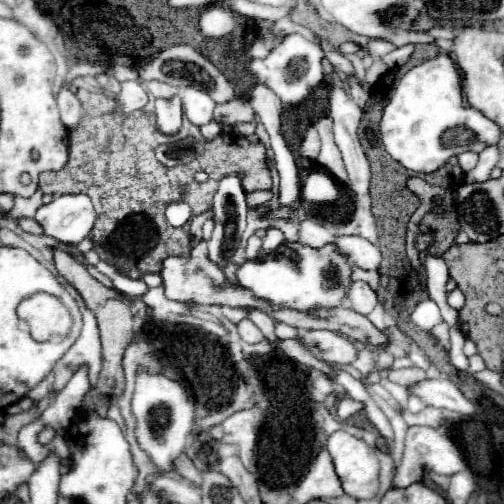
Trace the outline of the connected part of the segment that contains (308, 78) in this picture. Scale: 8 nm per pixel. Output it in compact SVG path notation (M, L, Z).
M288 34L268 54L268 58L252 60L248 70L258 82L272 88L280 96L284 106L290 106L290 104L300 104L312 92L312 88L322 82L322 58L324 50L316 42L310 42L302 34Z

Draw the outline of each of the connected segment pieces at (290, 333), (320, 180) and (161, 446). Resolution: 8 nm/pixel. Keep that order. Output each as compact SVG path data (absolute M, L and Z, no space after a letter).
M276 322L276 336L280 340L286 340L286 338L298 338L300 336L300 330L298 328L292 328L284 322Z
M312 172L302 186L302 196L318 204L338 202L338 186L328 172Z
M140 370L132 398L132 412L136 416L136 438L142 450L156 464L158 472L170 472L174 468L174 460L186 448L188 434L194 426L194 404L190 402L188 394L178 382L162 374L146 374Z

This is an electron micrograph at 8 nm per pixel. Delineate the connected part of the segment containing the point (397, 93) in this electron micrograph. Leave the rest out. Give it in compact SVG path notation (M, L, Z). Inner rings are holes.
M438 54L438 58L414 66L396 82L392 98L382 112L380 140L404 168L428 174L460 152L482 152L486 146L496 144L500 128L482 112L462 104L460 72L448 54Z

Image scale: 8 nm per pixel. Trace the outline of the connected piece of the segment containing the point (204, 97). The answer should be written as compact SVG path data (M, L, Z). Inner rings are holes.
M186 88L182 102L184 102L184 114L192 124L204 126L214 120L216 104L206 92L200 92L196 88Z

